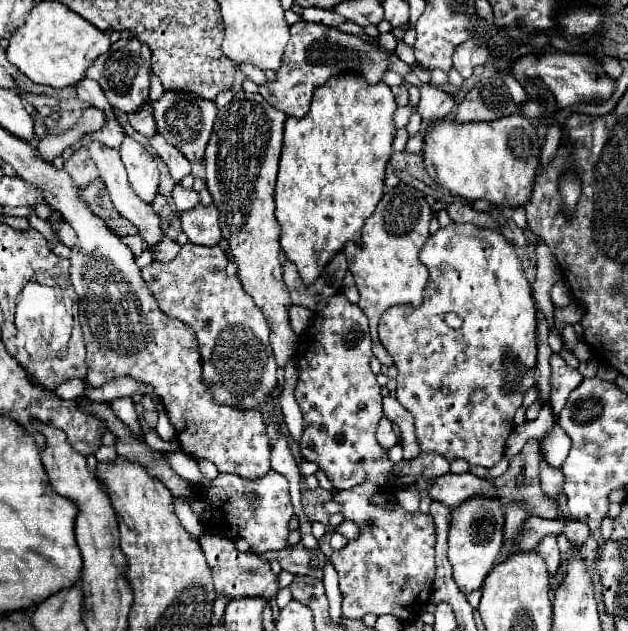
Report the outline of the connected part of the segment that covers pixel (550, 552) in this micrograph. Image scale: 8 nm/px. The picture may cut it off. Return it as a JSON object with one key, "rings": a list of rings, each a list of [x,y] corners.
{"rings":[[[546,536],[536,546],[536,552],[540,552],[542,558],[546,558],[550,576],[556,576],[556,570],[558,570],[558,564],[560,564],[560,552],[558,552],[558,546],[556,546],[556,538],[554,536]]]}

